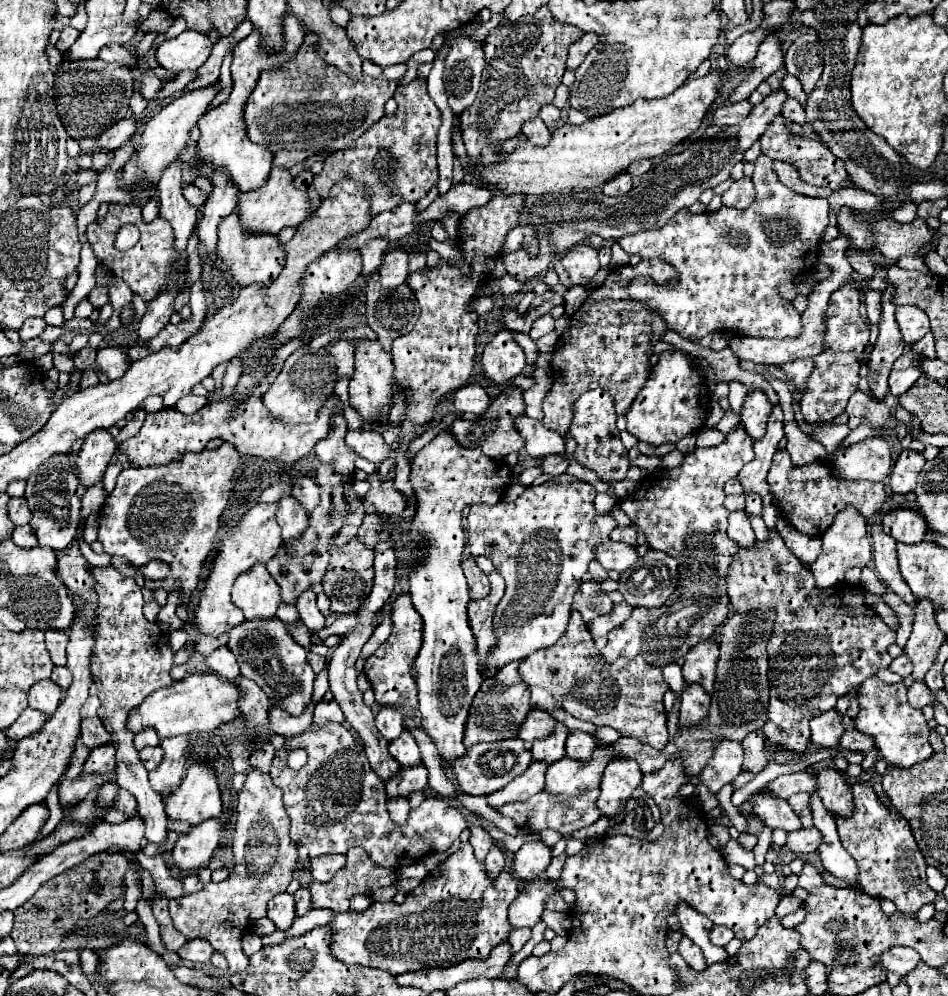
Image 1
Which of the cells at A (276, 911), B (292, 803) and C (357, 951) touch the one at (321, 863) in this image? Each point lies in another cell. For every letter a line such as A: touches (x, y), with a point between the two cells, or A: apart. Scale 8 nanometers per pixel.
A: apart
B: touches (327, 854)
C: apart

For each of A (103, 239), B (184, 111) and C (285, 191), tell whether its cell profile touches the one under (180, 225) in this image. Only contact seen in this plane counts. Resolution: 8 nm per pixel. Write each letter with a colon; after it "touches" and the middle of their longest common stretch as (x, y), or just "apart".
A: touches (174, 239)
B: touches (165, 168)
C: apart

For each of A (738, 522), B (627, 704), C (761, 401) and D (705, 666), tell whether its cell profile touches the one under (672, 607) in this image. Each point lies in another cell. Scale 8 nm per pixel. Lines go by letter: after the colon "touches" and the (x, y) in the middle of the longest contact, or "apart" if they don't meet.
A: touches (728, 535)
B: touches (629, 658)
C: touches (747, 432)
D: touches (697, 643)

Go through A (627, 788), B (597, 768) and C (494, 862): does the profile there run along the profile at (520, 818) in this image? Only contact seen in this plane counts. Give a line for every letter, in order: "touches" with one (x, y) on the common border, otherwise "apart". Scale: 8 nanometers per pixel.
A: touches (597, 800)
B: touches (570, 794)
C: apart

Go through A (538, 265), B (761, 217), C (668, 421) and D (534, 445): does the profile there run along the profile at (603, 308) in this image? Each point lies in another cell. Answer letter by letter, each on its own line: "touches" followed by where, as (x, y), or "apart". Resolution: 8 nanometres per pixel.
A: apart
B: touches (655, 283)
C: touches (639, 391)
D: touches (551, 429)

